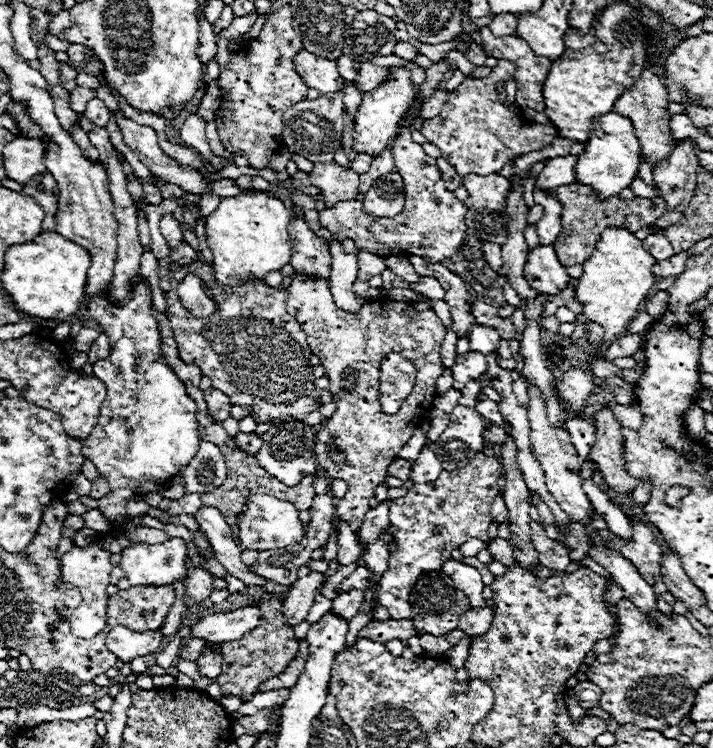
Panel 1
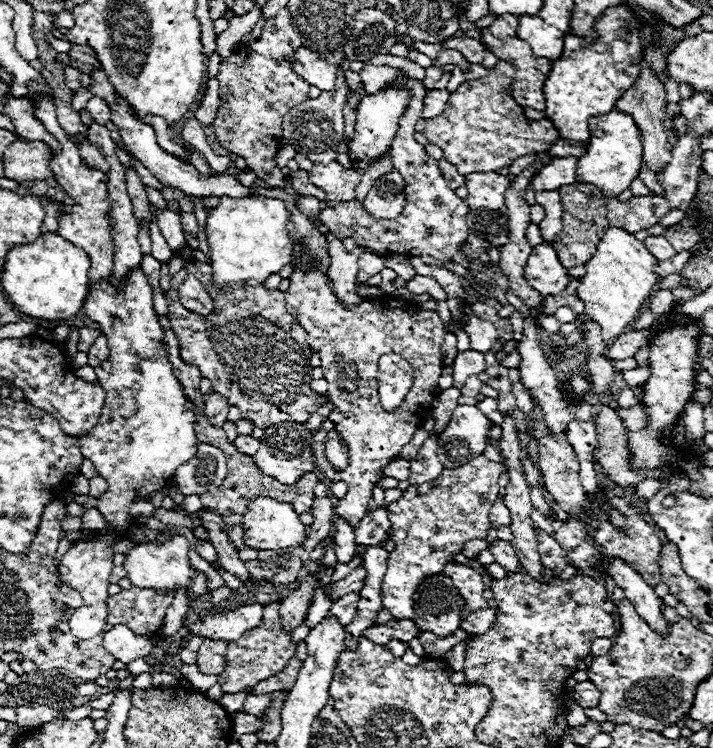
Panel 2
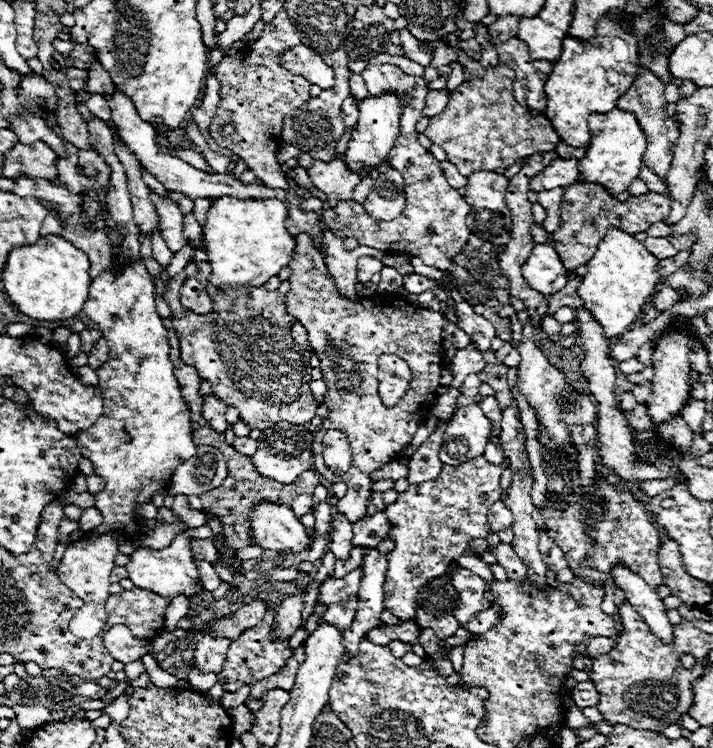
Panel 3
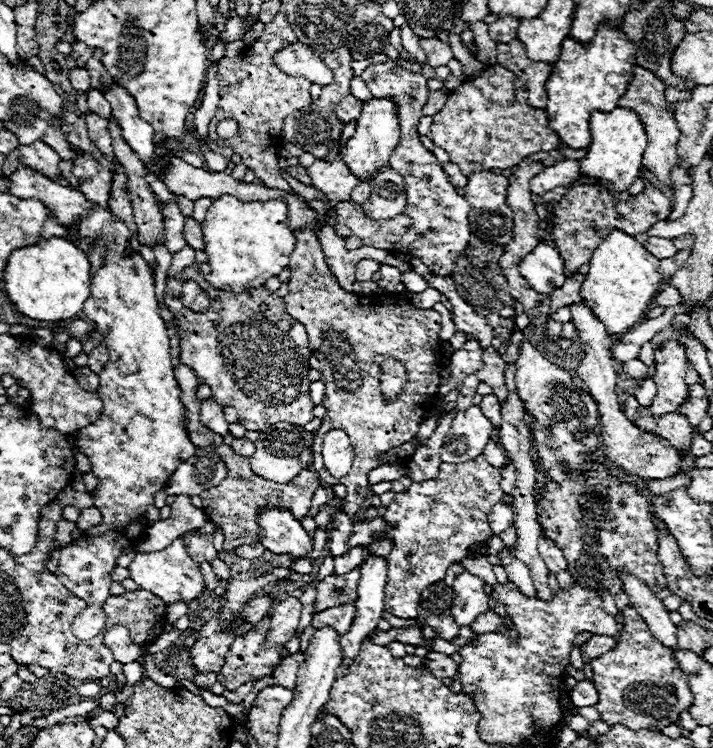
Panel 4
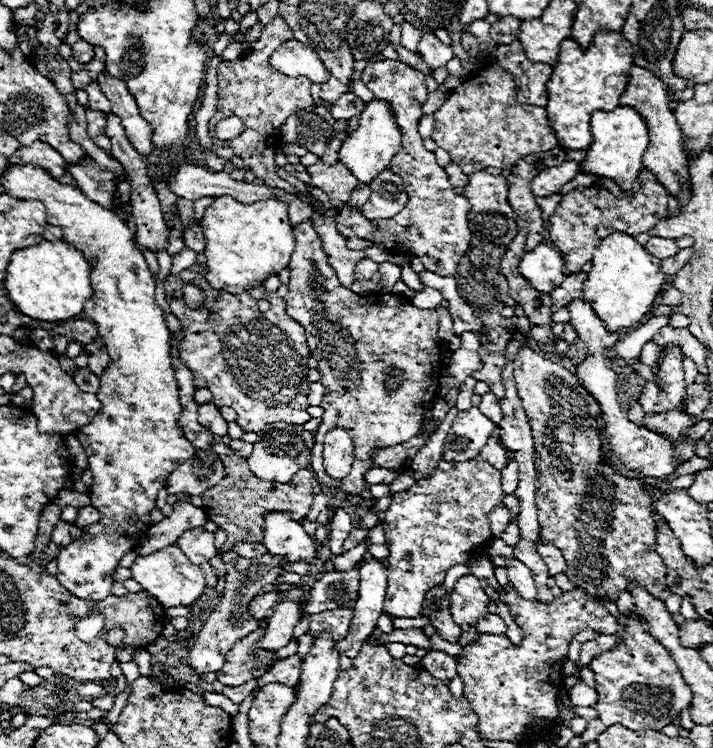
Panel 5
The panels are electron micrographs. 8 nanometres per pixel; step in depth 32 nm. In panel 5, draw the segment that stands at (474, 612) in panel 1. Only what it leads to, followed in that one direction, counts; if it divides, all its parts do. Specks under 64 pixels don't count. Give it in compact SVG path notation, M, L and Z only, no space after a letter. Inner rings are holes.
M486 614L486 616L482 616L474 626L476 626L476 630L480 634L486 634L486 632L506 634L506 624L502 622L502 618L498 614Z

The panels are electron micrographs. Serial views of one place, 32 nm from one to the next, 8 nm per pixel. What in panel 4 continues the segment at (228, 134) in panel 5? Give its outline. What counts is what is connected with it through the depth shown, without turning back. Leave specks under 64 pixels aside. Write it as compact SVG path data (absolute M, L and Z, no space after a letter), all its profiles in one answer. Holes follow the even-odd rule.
M224 120L224 122L218 126L218 136L220 136L220 138L232 138L232 136L236 136L236 132L238 132L236 120Z

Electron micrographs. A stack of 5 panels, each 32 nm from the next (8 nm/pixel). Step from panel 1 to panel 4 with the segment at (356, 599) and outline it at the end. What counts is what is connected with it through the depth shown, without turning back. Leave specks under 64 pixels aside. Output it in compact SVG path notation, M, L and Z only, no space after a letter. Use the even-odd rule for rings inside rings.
M342 604L336 608L328 608L320 614L314 614L314 628L322 628L322 626L332 626L336 628L336 632L340 632L340 636L350 628L350 622L354 618L356 612L356 604Z

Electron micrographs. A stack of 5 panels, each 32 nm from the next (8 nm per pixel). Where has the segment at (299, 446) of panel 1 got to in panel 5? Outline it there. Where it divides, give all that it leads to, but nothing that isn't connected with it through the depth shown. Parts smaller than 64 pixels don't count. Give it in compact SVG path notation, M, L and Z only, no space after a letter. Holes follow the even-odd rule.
M270 424L268 428L264 428L264 432L258 434L258 442L254 442L254 452L248 456L248 464L252 468L252 472L256 476L260 476L262 480L274 480L274 482L282 482L286 484L288 480L292 480L292 476L302 470L308 468L310 456L312 456L312 446L314 446L314 434L304 430L304 426L298 424Z

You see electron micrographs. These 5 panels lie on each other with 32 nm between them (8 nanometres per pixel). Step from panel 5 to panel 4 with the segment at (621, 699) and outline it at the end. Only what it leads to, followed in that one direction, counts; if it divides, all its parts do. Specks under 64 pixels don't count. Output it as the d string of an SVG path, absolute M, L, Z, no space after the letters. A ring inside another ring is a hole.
M626 606L620 614L622 614L624 630L622 630L614 650L610 650L608 654L602 654L590 662L592 672L594 672L592 680L600 694L596 710L600 712L602 720L610 726L612 724L628 724L628 728L656 728L656 732L660 732L664 726L676 724L682 710L690 708L690 704L692 704L692 690L688 686L688 674L682 672L680 666L676 664L674 650L664 646L658 638L654 638L648 632L648 626L644 624L644 620L636 614L636 610L632 606Z

